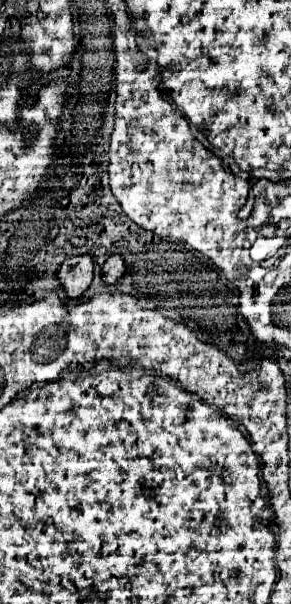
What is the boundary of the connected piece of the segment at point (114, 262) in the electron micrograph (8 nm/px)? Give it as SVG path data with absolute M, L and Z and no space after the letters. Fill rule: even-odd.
M109 256L103 264L103 284L117 284L121 276L125 274L123 258L121 256Z

